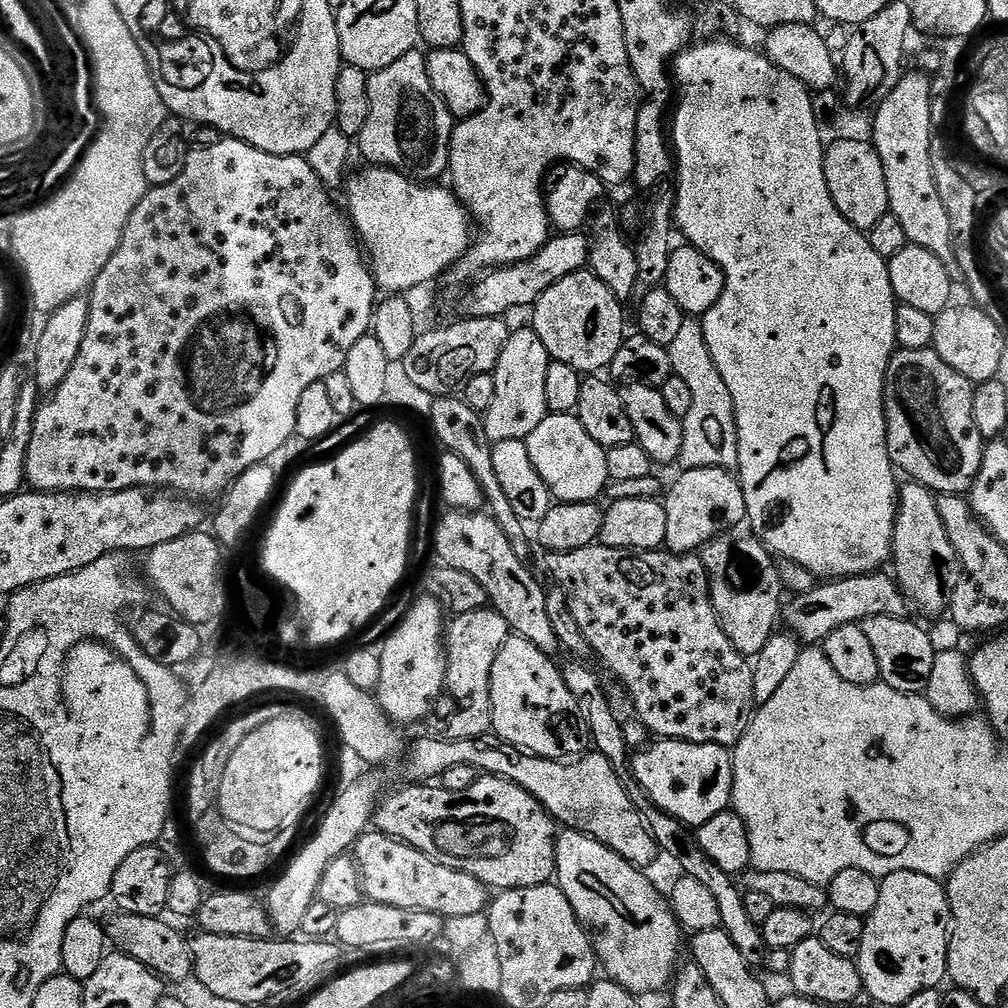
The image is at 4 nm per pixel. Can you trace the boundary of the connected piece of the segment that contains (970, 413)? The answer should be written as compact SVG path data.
M900 348L892 356L892 361L886 370L886 382L884 383L884 417L888 427L888 453L892 459L892 467L908 475L909 481L926 486L930 491L937 494L964 494L971 488L974 478L978 474L978 466L982 466L982 454L984 453L985 441L982 434L978 434L978 426L974 426L974 398L972 397L973 383L958 370L946 366L942 358L937 354L935 348L923 348L922 350L906 350Z

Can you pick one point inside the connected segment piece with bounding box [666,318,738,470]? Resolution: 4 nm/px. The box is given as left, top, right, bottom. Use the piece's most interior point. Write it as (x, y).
(709, 441)

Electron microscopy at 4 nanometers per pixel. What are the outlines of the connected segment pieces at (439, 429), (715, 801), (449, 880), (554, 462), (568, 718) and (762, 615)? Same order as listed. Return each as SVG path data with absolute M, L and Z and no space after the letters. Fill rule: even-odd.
M456 396L437 397L432 401L428 421L431 422L432 430L437 438L444 444L443 447L466 462L475 478L478 479L478 484L482 486L489 515L495 518L498 526L501 527L502 532L509 539L514 554L518 555L520 560L527 561L530 546L532 547L530 534L524 522L511 509L510 502L507 501L506 494L503 493L502 486L499 485L498 474L494 471L491 443L485 436L481 415L472 411L462 398ZM526 531L528 531L528 534Z
M663 738L655 743L637 751L630 763L636 781L661 811L692 830L698 830L710 822L714 814L729 811L734 782L732 753L729 749L717 744L691 744L685 740Z
M375 830L361 836L354 849L354 859L360 872L363 895L374 904L402 906L402 910L426 910L430 914L454 919L483 913L490 903L490 889L478 878L442 866L409 844L391 840Z
M549 414L547 418L530 434L526 441L530 450L530 462L534 462L534 470L542 474L542 482L546 482L548 492L553 501L561 504L573 504L574 502L586 502L591 504L599 501L605 495L610 483L606 470L606 450L582 426L582 422L574 414Z
M512 634L505 640L502 650L498 650L498 658L494 658L494 670L490 674L490 702L492 703L492 718L490 721L490 728L495 735L501 736L506 742L510 742L514 747L521 748L522 751L534 756L541 756L547 760L564 760L565 758L572 758L581 751L580 748L580 732L576 729L578 725L578 717L580 711L578 710L578 702L574 698L574 694L570 694L570 690L566 690L566 682L564 681L564 674L559 663L553 657L548 656L542 650L538 650L538 646L534 646L534 642L530 642L526 638Z
M728 535L717 536L702 549L702 559L708 571L708 588L712 592L712 605L718 614L722 630L726 634L726 638L730 638L734 650L738 650L746 657L755 658L769 642L773 633L777 631L778 621L782 616L780 570L773 553L769 552L767 546L757 540L755 535Z

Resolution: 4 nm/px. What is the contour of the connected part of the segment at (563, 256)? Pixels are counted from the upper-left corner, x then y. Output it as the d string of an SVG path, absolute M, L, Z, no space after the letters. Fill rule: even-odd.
M583 231L562 232L553 235L530 258L526 258L517 264L508 264L505 268L494 268L485 271L479 277L480 280L473 288L454 297L453 300L446 300L440 306L440 312L444 318L459 318L462 320L473 320L474 318L497 318L507 317L511 308L524 308L535 305L539 296L554 282L562 282L575 272L583 272L588 268L588 254L590 251L590 240ZM528 304L528 305L527 305Z

